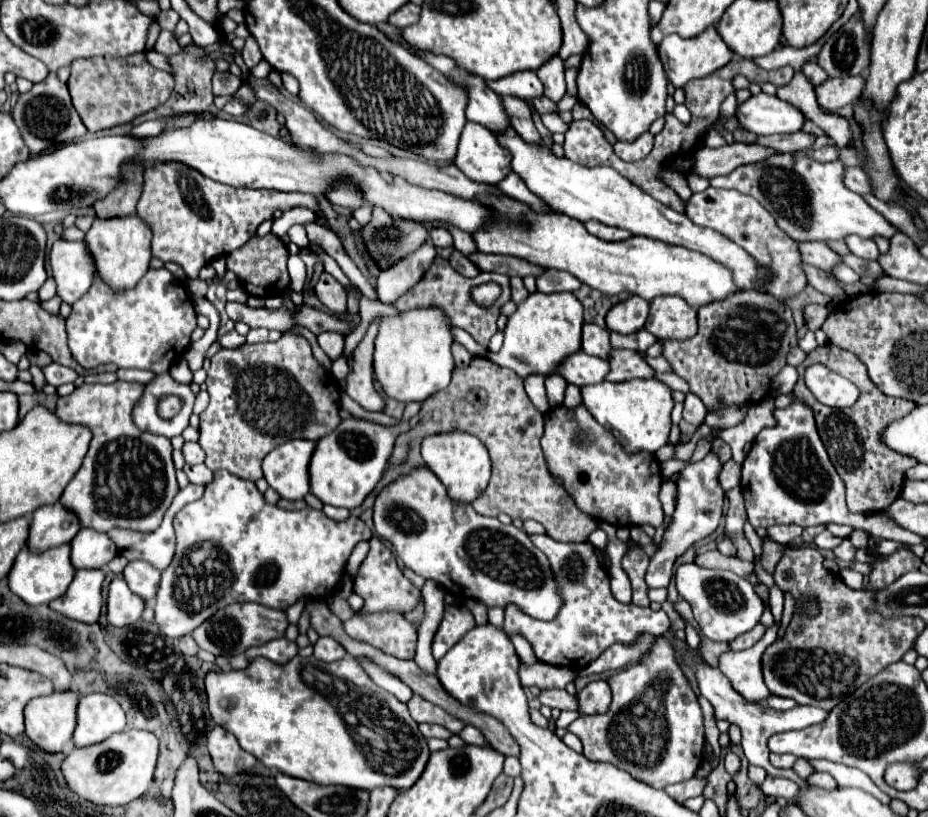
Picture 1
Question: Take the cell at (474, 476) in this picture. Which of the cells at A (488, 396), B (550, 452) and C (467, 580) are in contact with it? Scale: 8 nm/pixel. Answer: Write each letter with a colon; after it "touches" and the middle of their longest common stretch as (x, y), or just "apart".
A: touches (488, 456)
B: apart
C: touches (445, 487)

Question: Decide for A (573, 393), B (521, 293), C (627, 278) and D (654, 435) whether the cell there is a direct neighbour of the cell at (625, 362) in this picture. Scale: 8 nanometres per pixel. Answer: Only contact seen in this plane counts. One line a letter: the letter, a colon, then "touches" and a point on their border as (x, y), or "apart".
A: apart
B: apart
C: apart
D: touches (630, 379)

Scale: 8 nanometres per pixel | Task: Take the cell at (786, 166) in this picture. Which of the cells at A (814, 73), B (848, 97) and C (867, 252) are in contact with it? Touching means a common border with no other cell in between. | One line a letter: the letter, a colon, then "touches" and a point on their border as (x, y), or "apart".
A: apart
B: apart
C: touches (857, 235)

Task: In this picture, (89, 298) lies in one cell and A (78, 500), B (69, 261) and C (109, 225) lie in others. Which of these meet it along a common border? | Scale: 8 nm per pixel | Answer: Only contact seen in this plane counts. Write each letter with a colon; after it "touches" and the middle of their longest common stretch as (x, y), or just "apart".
A: touches (142, 428)
B: touches (88, 289)
C: touches (112, 287)

